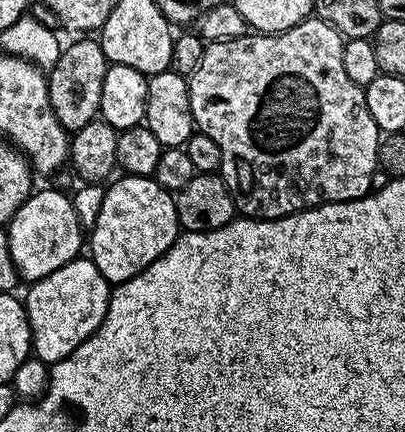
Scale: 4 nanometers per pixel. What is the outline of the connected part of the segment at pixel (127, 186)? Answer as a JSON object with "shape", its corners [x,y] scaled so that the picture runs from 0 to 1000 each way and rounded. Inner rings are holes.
{"shape":[[[304,403],[296,410],[272,428],[277,435],[257,442],[249,495],[240,495],[240,514],[220,532],[220,600],[277,662],[356,630],[380,602],[398,600],[447,544],[425,447],[368,407]]]}

